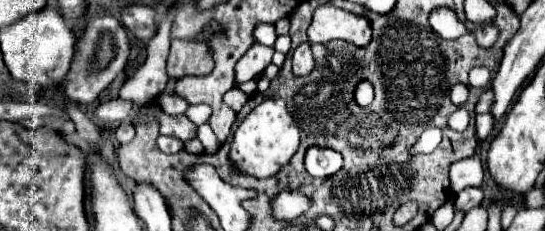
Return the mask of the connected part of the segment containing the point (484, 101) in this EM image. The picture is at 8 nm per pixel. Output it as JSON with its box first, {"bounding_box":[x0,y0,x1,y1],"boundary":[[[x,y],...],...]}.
{"bounding_box":[475,89,494,114],"boundary":[[[491,89],[486,90],[479,98],[478,103],[475,107],[477,114],[484,114],[490,112],[490,107],[494,101],[494,94]]]}

